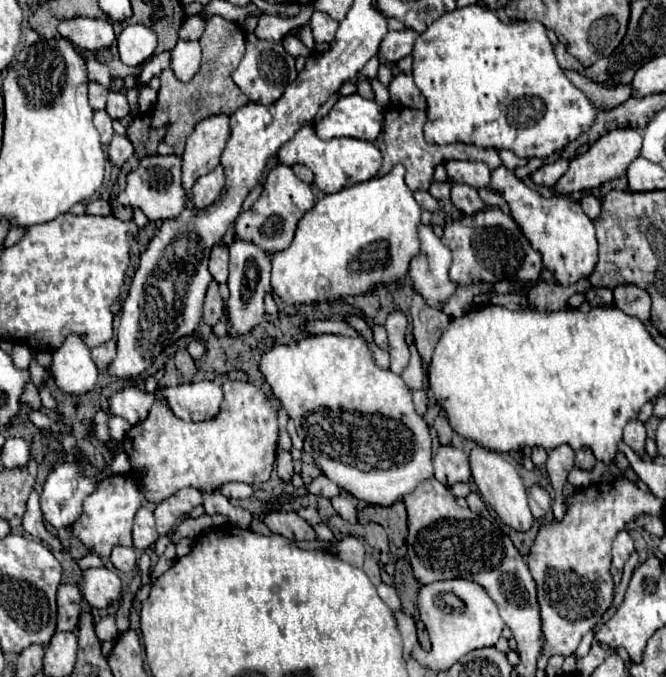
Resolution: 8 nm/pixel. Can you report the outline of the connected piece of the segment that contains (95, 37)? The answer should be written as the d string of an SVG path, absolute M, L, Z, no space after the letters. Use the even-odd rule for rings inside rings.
M70 19L62 21L58 31L80 49L100 51L114 43L114 25L110 19Z

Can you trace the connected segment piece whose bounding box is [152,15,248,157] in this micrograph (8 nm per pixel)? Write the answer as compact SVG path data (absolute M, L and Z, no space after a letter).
M210 17L208 27L200 39L204 57L202 57L202 67L198 75L190 83L180 83L170 69L164 69L160 73L160 89L158 89L158 101L152 111L152 125L162 127L164 123L170 123L164 141L174 149L174 155L182 155L186 139L194 131L196 123L202 119L216 115L216 113L226 113L232 115L236 109L244 107L248 103L248 97L236 87L232 81L232 71L238 67L240 59L244 57L244 31L240 25L224 19L224 17Z

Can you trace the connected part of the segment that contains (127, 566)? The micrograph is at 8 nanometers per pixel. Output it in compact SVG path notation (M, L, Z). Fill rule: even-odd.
M116 547L110 555L110 561L118 571L132 571L136 567L136 553L132 547Z

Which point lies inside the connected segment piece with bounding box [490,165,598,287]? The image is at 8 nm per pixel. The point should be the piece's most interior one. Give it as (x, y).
(556, 226)

